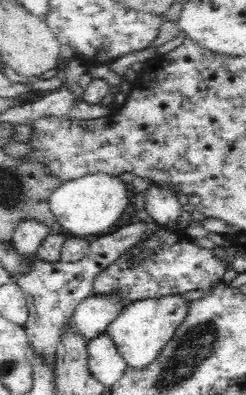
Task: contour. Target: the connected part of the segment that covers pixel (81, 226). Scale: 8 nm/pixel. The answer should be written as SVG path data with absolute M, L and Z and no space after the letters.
M94 173L79 179L65 181L53 190L48 197L48 204L57 223L75 237L96 237L108 234L113 223L123 215L129 205L129 191L119 176L108 173Z

